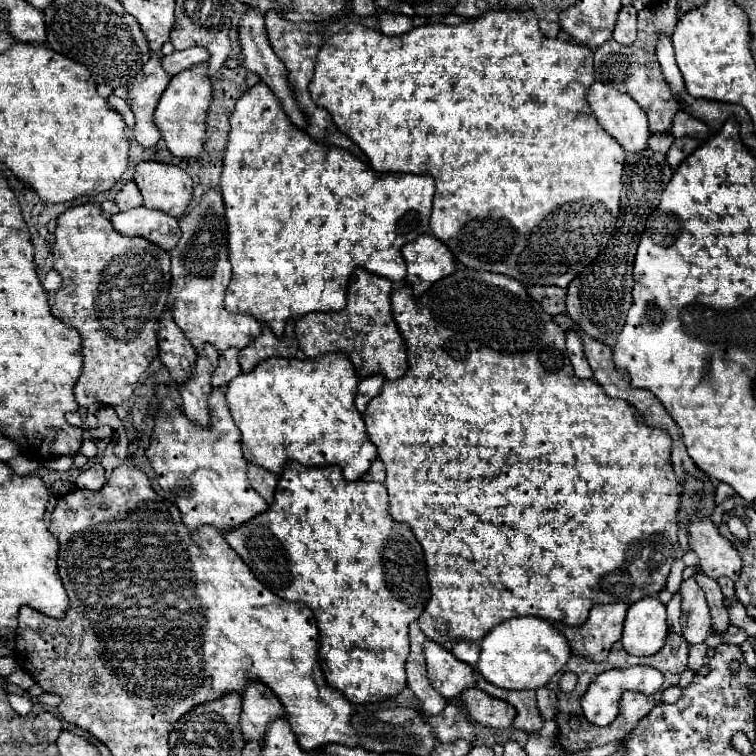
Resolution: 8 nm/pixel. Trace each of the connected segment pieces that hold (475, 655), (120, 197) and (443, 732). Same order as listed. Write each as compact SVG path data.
M459 641L459 643L453 645L451 653L453 653L459 661L475 667L475 665L477 665L477 659L479 659L479 643L475 643L475 641Z
M129 181L129 183L125 183L123 189L117 193L115 203L117 203L119 211L127 211L127 209L133 209L133 207L141 207L141 205L143 205L143 197L141 197L137 185L135 185L133 181Z
M447 703L443 713L435 717L425 717L425 721L435 729L435 735L441 743L453 743L457 739L473 743L477 739L473 723L467 719L463 711L459 711L455 705Z

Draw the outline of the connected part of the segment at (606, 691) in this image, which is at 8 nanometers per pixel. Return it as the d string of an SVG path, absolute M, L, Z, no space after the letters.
M627 667L627 669L611 669L611 671L603 671L601 675L597 675L587 691L581 697L581 709L583 715L589 723L597 725L597 727L607 727L615 721L615 717L619 715L619 701L623 697L625 691L639 691L639 693L657 693L661 689L663 683L663 675L653 669L653 667Z

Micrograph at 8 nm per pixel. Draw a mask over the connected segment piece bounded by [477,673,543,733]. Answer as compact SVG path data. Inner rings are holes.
M477 673L477 687L487 691L489 695L497 697L497 699L503 699L507 703L511 703L515 709L517 709L517 723L515 727L525 731L525 733L535 733L535 731L541 731L543 727L543 717L537 709L537 703L535 703L535 691L523 691L523 693L515 693L515 691L505 691L505 689L499 689L487 681L483 681Z

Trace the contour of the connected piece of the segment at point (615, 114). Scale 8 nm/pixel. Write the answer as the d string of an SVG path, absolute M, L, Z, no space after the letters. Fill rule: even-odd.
M595 81L591 85L591 89L587 91L587 101L593 109L595 119L599 121L599 125L625 149L625 151L639 151L647 147L647 139L649 139L649 127L647 127L647 117L643 113L643 109L639 109L639 105L635 105L635 101L631 101L631 97L619 93L617 89L611 89L609 85L603 85L599 81Z

